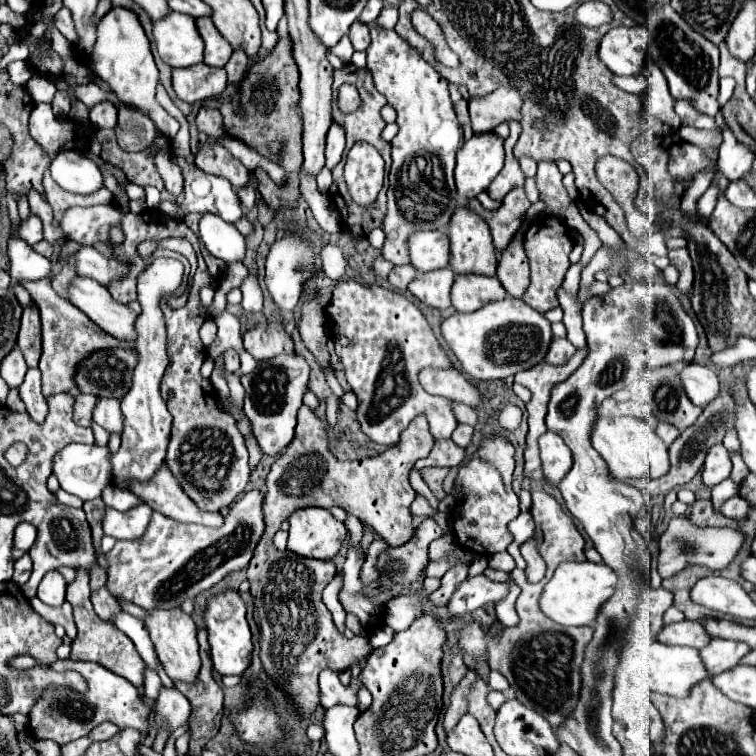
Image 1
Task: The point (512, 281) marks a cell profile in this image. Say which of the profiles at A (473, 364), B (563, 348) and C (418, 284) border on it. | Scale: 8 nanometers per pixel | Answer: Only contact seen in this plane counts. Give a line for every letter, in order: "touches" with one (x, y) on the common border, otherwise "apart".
A: touches (514, 297)
B: apart
C: apart

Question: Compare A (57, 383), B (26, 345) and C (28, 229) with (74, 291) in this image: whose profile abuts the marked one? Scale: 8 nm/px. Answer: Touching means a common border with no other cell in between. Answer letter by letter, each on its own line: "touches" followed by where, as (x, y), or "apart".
A: touches (92, 320)
B: apart
C: apart

